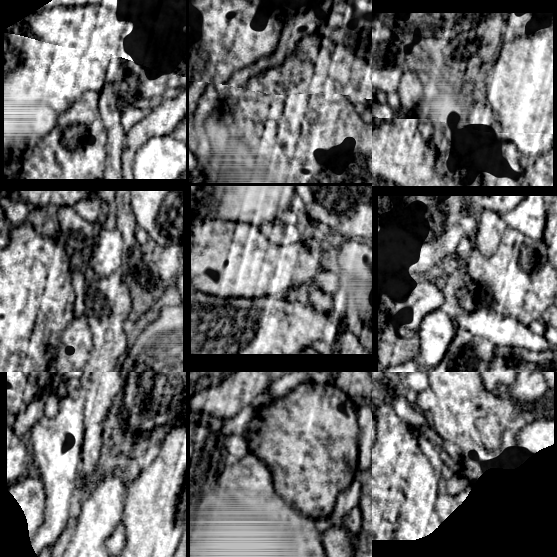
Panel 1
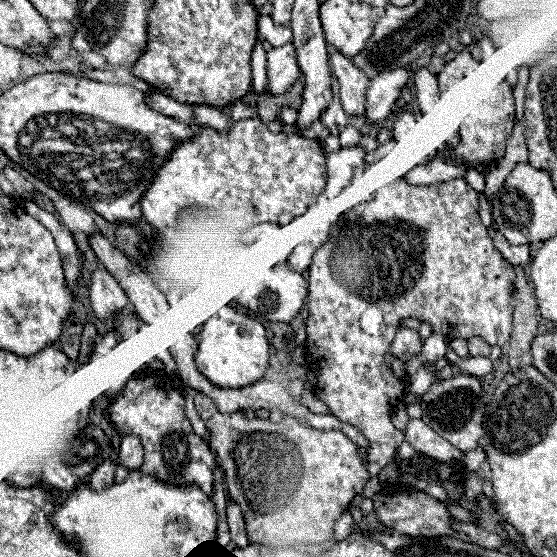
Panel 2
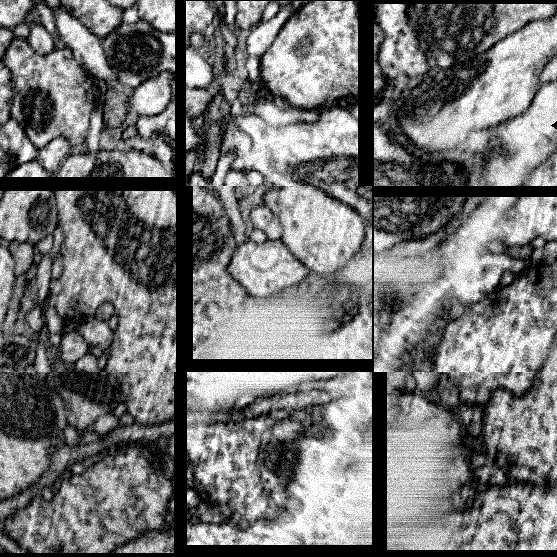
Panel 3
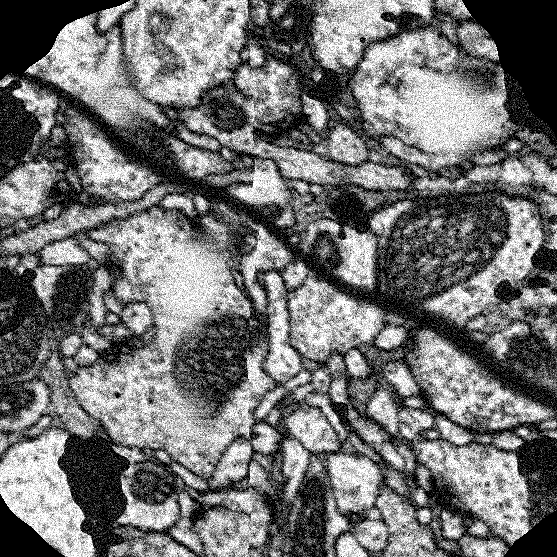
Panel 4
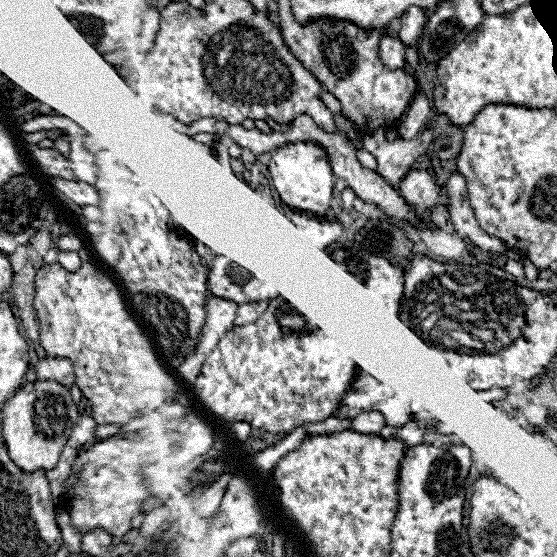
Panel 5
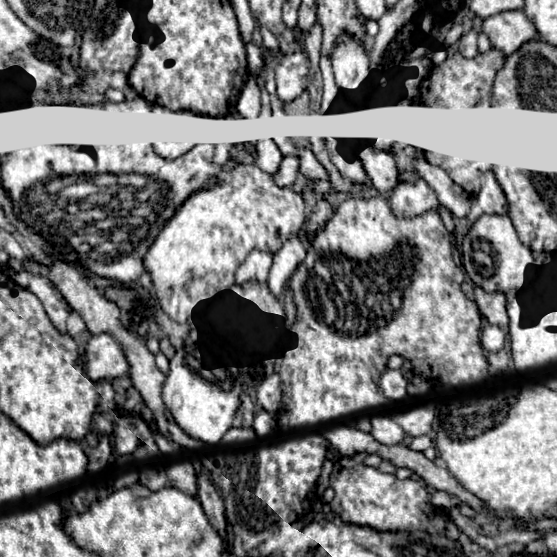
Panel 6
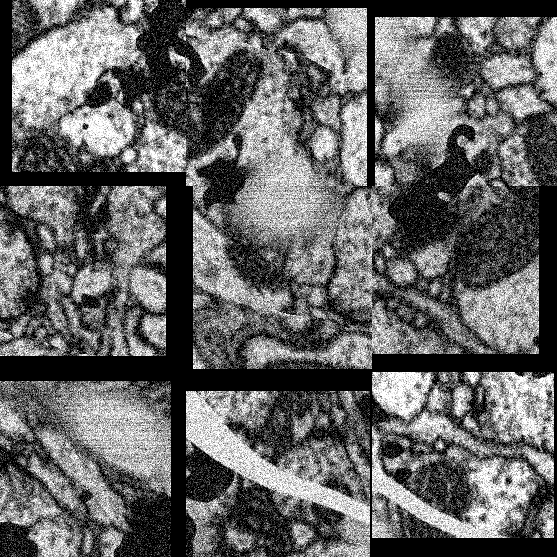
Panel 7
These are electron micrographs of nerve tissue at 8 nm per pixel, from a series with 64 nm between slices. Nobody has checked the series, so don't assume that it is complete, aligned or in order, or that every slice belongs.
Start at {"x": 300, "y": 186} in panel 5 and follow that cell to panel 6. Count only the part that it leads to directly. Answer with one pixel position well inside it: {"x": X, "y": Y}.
{"x": 202, "y": 392}

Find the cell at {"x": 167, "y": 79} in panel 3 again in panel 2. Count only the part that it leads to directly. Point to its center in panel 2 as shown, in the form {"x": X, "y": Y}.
{"x": 349, "y": 17}

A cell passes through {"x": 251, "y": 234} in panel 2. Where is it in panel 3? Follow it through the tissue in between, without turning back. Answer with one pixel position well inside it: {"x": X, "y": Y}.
{"x": 262, "y": 219}

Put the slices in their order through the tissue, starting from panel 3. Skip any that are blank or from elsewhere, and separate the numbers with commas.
3, 1, 7, 6, 4, 2, 5

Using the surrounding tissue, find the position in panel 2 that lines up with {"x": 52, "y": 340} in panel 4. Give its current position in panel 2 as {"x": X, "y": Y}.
{"x": 494, "y": 384}

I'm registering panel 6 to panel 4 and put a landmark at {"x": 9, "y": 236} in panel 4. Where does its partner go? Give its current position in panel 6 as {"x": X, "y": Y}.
{"x": 413, "y": 475}

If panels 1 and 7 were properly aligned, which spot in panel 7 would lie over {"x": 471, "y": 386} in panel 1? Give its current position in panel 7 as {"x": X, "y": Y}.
{"x": 157, "y": 212}

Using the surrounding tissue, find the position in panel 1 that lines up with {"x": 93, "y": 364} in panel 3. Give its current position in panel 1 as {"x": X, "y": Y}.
{"x": 382, "y": 83}

